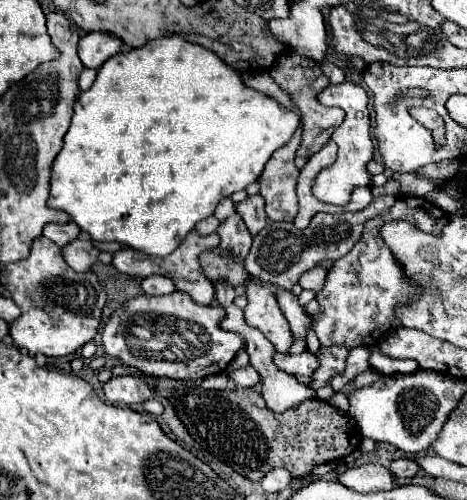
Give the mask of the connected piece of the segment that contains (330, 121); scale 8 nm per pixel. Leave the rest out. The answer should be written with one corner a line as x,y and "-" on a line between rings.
296,53
292,55
282,55
274,61
274,65
270,67
270,75
276,79
276,83
286,89
292,99
296,99
296,105
301,113
301,119
303,121
302,131
302,143
296,151
298,157
312,157
316,151
320,151
328,141
330,141
330,135
334,133
334,129
344,121
344,111
342,109
336,109
336,107
324,107
318,103
316,95
328,87
328,77
322,75
320,71
320,65
312,59
306,59
306,57
300,57

